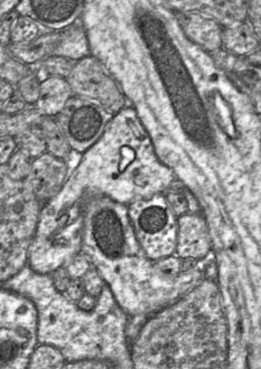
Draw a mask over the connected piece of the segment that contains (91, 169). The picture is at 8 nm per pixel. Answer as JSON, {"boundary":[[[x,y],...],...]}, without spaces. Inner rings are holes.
{"boundary":[[[131,106],[115,113],[102,136],[88,150],[76,158],[60,191],[42,204],[36,231],[28,250],[28,266],[38,274],[51,274],[81,253],[84,205],[90,198],[104,195],[120,204],[128,205],[135,199],[150,199],[154,194],[165,194],[175,179],[174,172],[157,158],[149,134]],[[131,147],[135,158],[124,170],[119,170],[121,148]]]}

